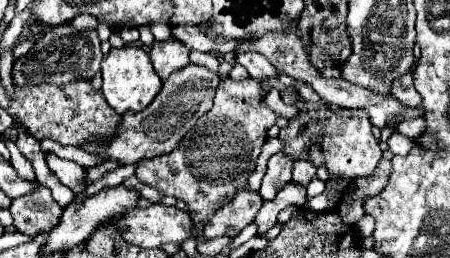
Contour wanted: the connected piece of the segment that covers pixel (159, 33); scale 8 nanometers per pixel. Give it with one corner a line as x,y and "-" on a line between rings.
163,22
151,24
151,32
153,32
155,40
167,40
167,38
171,38
171,26
163,24

